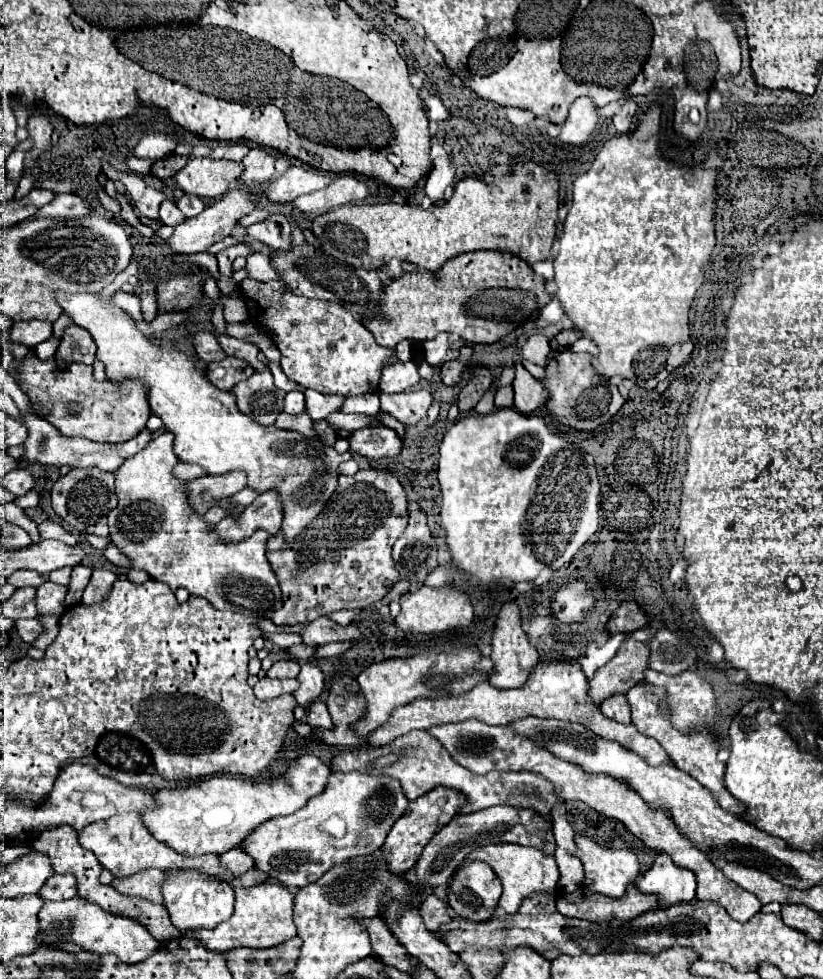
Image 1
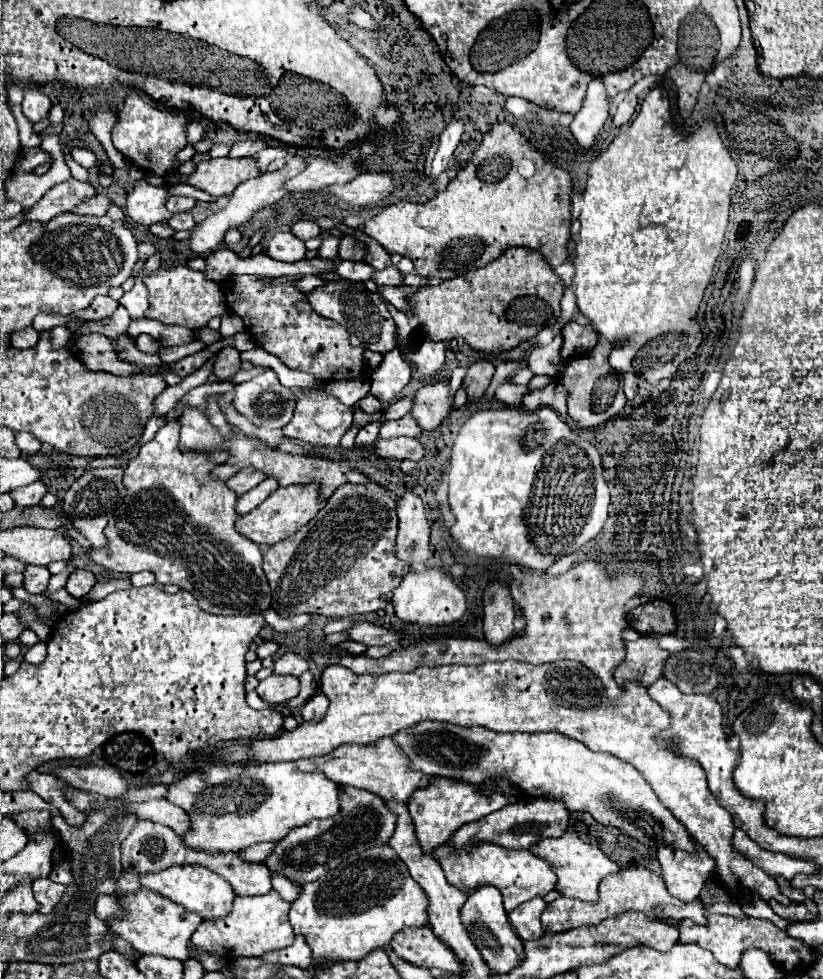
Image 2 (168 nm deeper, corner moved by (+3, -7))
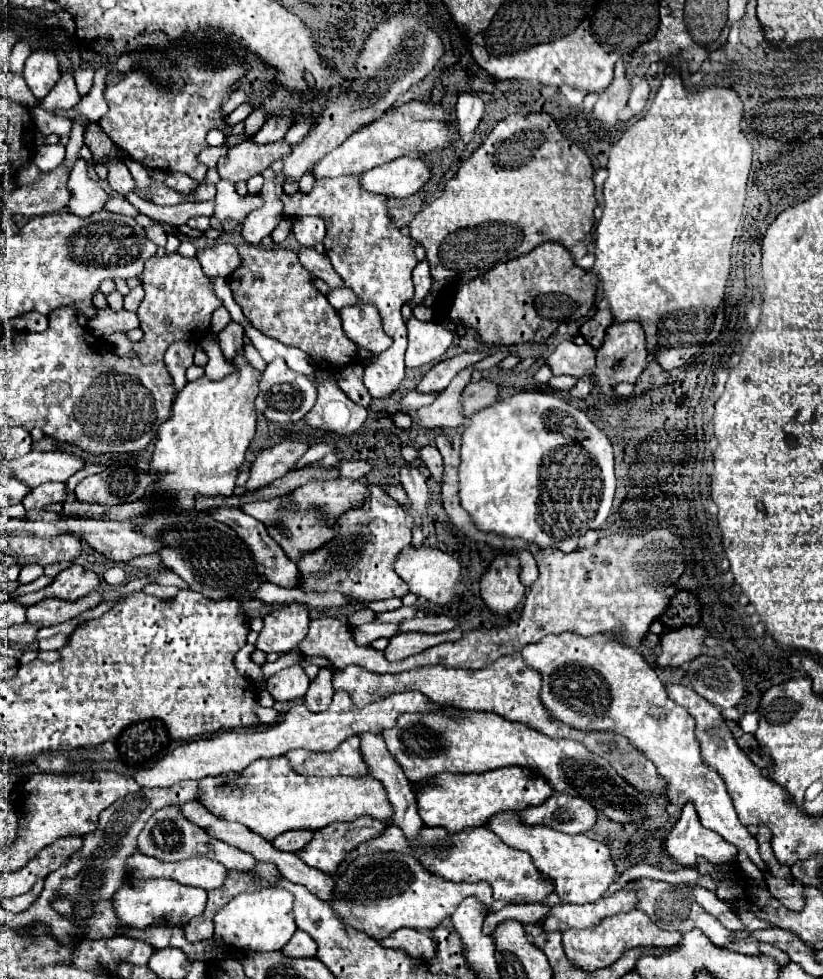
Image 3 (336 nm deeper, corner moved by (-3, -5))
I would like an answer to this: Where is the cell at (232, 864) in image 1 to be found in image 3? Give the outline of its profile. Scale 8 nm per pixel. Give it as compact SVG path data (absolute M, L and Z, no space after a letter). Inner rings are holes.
M298 830L298 832L290 832L290 834L280 834L272 844L276 850L284 850L284 852L298 852L306 842L308 838L312 836L312 832L308 830Z

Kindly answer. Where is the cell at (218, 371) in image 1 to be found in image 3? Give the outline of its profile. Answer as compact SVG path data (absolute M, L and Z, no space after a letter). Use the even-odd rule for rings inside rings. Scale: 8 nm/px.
M230 322L220 334L218 334L218 342L220 342L220 348L222 348L222 354L228 362L232 362L238 352L242 350L244 346L244 330L240 324L236 322Z

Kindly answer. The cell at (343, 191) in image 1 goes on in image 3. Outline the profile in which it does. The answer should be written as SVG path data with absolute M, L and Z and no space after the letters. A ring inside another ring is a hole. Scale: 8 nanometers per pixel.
M406 156L382 164L360 176L364 190L382 194L386 198L408 198L416 194L430 178L430 164L424 160L410 160Z

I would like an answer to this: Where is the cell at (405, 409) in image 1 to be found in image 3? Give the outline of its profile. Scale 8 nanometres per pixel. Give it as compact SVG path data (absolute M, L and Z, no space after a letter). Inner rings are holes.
M480 380L480 382L470 382L462 390L462 414L470 418L478 410L490 406L496 402L498 396L498 384L490 380Z

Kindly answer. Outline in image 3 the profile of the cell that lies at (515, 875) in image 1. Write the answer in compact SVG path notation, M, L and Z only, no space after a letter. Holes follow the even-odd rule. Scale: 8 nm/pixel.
M388 826L386 834L382 838L374 838L374 842L366 842L366 846L358 846L350 858L356 858L358 854L370 854L370 850L398 850L412 854L428 872L442 876L450 882L486 882L492 886L494 898L508 902L508 904L536 904L544 902L554 892L554 882L544 876L532 862L528 852L516 850L506 846L488 826L478 826L472 830L448 834L442 828L428 828L424 826L422 834L422 858L414 854L414 850L406 850L406 838L402 838L402 830L398 826Z

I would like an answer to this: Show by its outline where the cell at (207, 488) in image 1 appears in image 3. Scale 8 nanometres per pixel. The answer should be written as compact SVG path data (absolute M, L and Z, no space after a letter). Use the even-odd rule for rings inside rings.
M282 440L274 448L266 448L260 452L260 456L254 460L250 468L250 478L246 482L246 490L258 490L262 486L268 486L270 482L282 478L288 474L294 466L294 462L306 452L306 442L290 442Z

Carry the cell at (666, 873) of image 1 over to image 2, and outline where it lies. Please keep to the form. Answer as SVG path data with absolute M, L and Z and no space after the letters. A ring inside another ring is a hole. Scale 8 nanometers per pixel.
M694 844L694 852L684 852L672 846L658 850L662 876L672 896L692 902L698 898L704 882L714 874L714 862L704 848Z

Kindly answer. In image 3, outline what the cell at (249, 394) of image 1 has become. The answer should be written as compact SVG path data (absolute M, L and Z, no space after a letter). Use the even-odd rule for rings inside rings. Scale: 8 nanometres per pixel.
M276 358L274 362L270 362L266 366L266 370L262 372L262 378L258 382L258 388L260 390L254 400L256 412L264 414L270 422L278 422L278 424L294 424L300 418L304 418L306 412L314 406L314 398L316 398L314 382L302 374L292 372L282 358Z

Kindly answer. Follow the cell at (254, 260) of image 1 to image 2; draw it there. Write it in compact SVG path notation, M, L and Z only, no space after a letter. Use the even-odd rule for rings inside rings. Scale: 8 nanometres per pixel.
M304 276L302 280L294 282L294 286L300 288L300 292L304 292L304 294L312 292L312 288L320 288L320 284L326 284L326 280L322 280L320 276Z

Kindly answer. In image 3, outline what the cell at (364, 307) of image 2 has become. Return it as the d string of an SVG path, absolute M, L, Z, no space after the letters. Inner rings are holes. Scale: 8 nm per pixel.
M356 304L338 310L346 336L360 344L362 348L370 350L372 354L380 354L392 346L392 338L382 328L382 318L376 306L370 304Z

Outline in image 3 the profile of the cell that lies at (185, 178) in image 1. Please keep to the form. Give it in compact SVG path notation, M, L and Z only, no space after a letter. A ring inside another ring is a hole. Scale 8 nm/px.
M244 140L218 160L216 170L222 180L228 180L232 184L246 182L248 178L262 174L274 160L280 160L286 154L290 154L290 146L286 142L258 146L250 140Z

